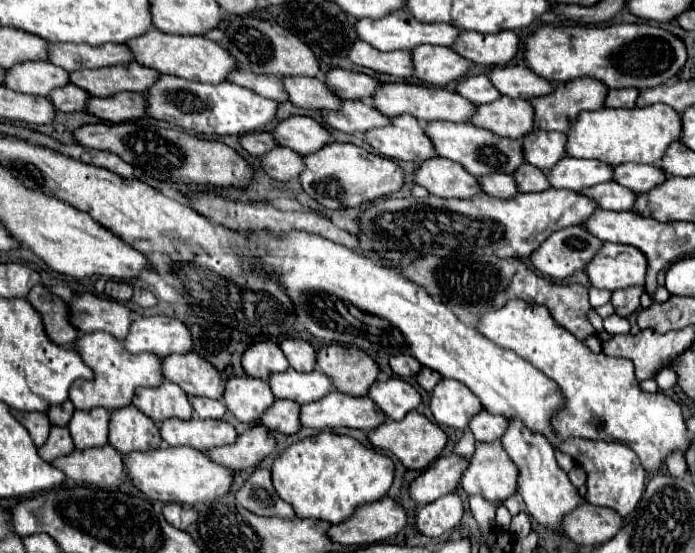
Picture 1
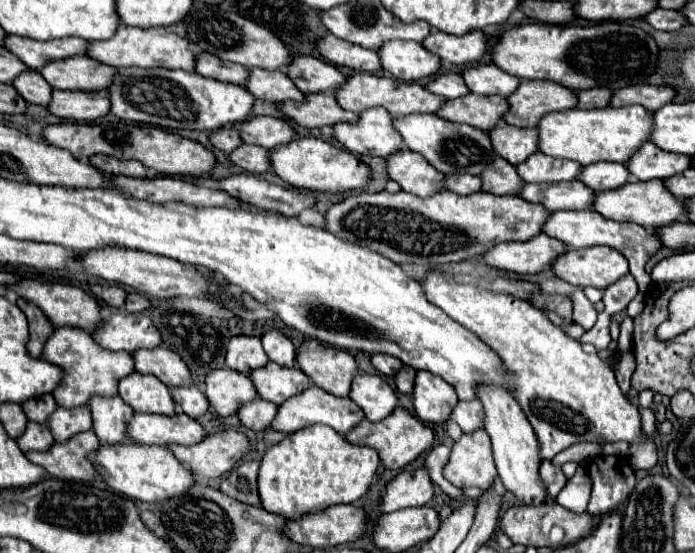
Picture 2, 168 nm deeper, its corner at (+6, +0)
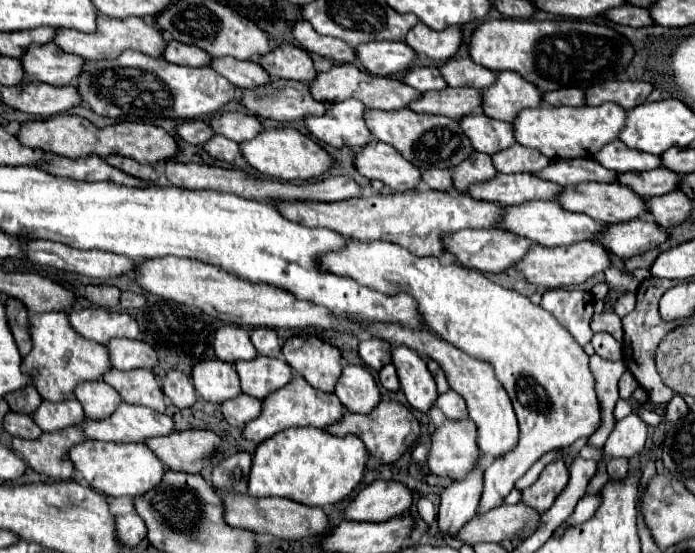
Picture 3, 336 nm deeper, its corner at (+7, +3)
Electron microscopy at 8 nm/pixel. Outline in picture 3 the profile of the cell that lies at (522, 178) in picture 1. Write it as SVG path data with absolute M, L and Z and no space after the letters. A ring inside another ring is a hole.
M474 153L472 159L464 159L464 163L460 163L460 167L452 167L450 171L452 171L454 187L460 191L472 183L482 183L496 175L492 159L486 153Z

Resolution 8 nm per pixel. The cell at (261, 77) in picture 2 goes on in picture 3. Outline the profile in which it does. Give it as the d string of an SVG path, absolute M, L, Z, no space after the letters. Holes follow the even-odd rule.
M220 57L220 59L212 59L210 67L240 89L254 89L264 83L270 83L270 75L258 63L252 61Z

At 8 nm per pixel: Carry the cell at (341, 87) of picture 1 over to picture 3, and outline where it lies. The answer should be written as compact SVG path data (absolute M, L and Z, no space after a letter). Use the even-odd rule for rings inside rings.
M282 43L274 51L264 53L264 57L260 57L258 63L270 77L308 83L316 75L310 55L304 49L294 47L292 43Z

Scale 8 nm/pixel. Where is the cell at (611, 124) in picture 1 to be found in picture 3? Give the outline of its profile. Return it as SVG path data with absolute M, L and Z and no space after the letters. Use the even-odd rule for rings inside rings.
M542 103L540 107L524 109L512 121L514 139L524 145L538 149L548 159L576 159L576 157L590 157L600 151L606 143L618 139L624 127L626 111L616 103L604 103L600 107L550 107Z

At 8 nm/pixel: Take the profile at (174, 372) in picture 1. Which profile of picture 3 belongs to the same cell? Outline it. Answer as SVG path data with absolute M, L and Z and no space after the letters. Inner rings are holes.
M112 339L112 343L108 343L106 349L114 369L124 369L124 371L136 367L152 369L158 363L156 351L148 343L138 339Z

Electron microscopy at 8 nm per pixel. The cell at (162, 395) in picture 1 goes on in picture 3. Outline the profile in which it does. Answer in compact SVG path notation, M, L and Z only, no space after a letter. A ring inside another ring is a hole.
M110 369L102 379L120 393L122 401L144 405L158 413L164 413L166 409L164 393L158 381L154 379L152 371L148 369L132 369L132 371Z

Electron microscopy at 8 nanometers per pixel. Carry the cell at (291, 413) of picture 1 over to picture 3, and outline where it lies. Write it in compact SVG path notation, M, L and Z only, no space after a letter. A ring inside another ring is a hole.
M242 393L234 399L220 403L220 411L230 425L244 427L248 421L252 421L252 419L256 419L256 415L260 415L260 399L252 399Z

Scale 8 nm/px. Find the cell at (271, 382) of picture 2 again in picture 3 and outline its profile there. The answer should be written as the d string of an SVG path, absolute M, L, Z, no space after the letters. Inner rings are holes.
M254 357L252 361L234 363L242 393L264 399L272 391L284 387L292 379L292 369L282 357Z

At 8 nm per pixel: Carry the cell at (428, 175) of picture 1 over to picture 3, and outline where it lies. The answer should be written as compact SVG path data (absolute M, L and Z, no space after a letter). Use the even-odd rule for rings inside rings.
M372 141L364 145L354 157L354 167L362 177L378 179L396 193L416 189L420 185L420 171L394 147L388 147L388 143Z

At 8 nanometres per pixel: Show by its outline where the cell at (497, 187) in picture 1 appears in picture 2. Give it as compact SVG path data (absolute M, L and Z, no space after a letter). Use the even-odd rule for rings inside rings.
M451 174L445 178L445 188L457 194L481 192L481 178L471 174Z

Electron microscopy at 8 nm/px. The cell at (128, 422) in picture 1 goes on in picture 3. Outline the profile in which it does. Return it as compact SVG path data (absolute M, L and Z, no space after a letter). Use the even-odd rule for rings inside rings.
M84 381L74 391L88 419L106 419L120 405L120 395L104 381Z

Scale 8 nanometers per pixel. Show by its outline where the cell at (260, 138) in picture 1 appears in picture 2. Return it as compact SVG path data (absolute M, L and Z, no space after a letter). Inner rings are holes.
M225 126L225 128L217 130L217 132L213 132L213 134L211 134L211 142L213 142L213 146L217 146L219 150L223 150L225 154L233 152L237 146L243 144L243 142L241 142L241 136L239 136L239 130L237 130L235 126Z

